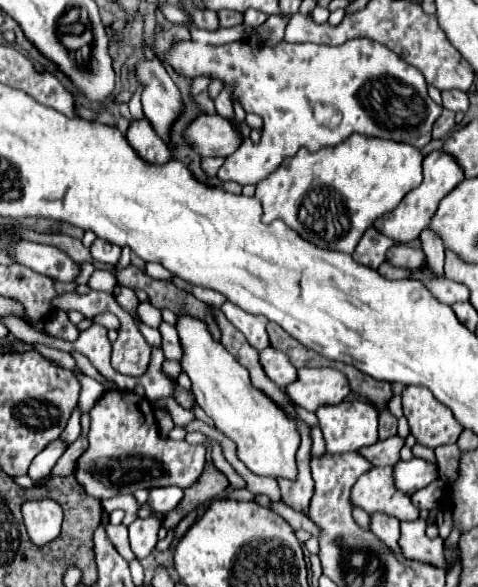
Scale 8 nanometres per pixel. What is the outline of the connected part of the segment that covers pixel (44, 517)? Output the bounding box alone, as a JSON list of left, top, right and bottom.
[23,499,63,545]

